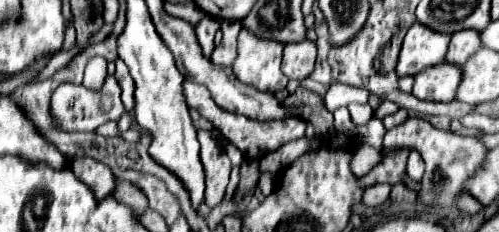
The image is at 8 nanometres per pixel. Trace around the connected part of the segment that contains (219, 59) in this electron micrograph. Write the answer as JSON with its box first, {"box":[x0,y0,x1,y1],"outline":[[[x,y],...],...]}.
{"box":[211,22,241,66],"outline":[[[223,22],[221,24],[223,30],[223,42],[215,48],[211,60],[219,66],[233,66],[235,58],[237,58],[237,34],[241,30],[241,22]]]}

